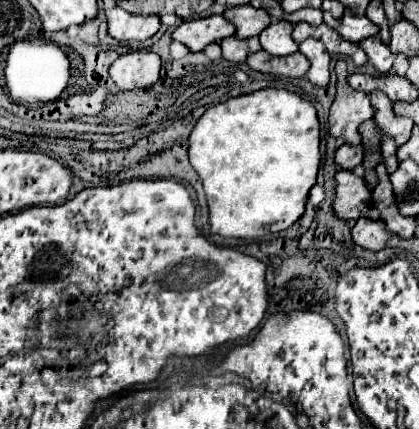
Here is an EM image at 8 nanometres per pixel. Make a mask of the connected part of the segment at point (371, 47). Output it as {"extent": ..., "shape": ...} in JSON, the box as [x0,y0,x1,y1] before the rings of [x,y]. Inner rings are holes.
{"extent":[359,38,393,74],"shape":[[[367,38],[363,42],[359,42],[359,48],[367,54],[369,62],[373,64],[373,68],[379,72],[379,74],[385,74],[391,70],[393,66],[393,52],[381,42],[381,40],[373,40],[373,38]]]}

